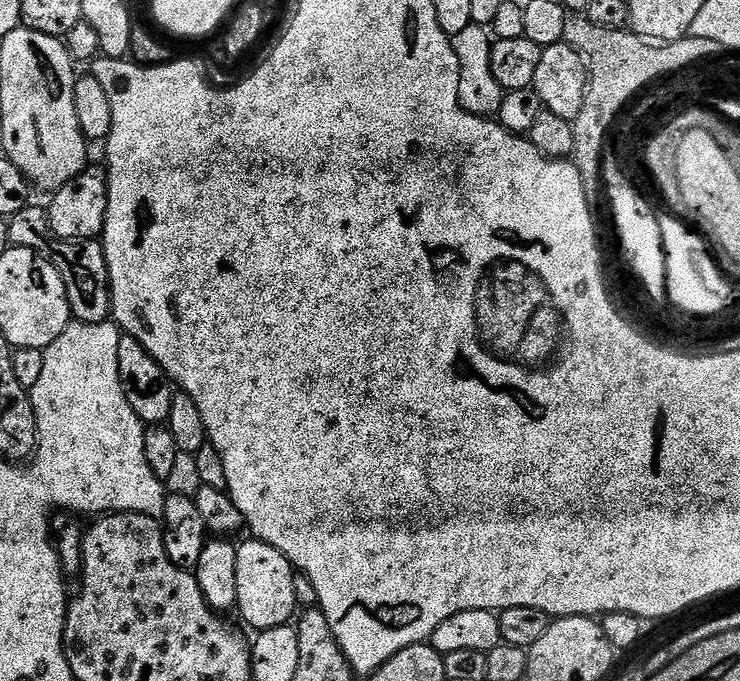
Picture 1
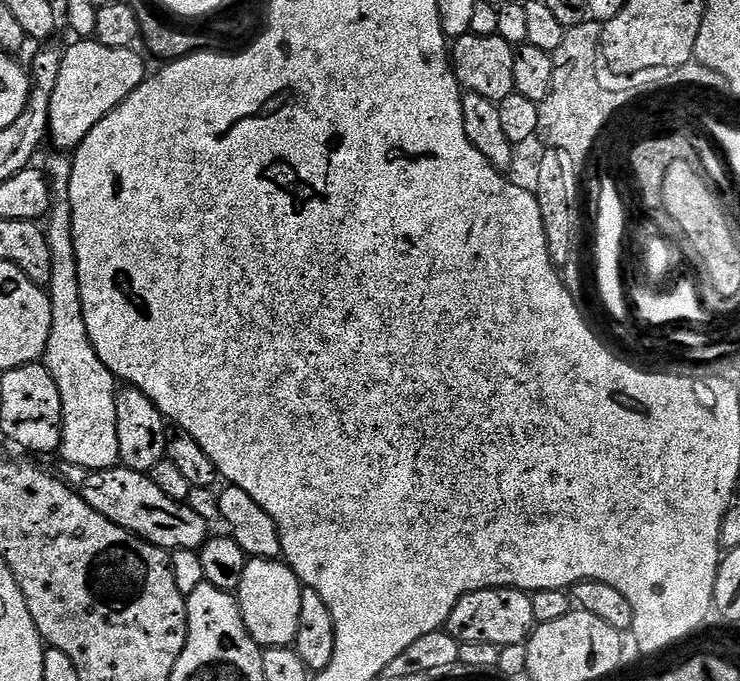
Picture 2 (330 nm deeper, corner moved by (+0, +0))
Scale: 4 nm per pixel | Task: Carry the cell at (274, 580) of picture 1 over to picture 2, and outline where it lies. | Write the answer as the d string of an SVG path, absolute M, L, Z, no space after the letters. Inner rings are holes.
M252 558L242 570L238 589L240 613L246 630L261 649L286 648L295 645L299 632L299 611L302 607L303 587L296 571L276 558Z

